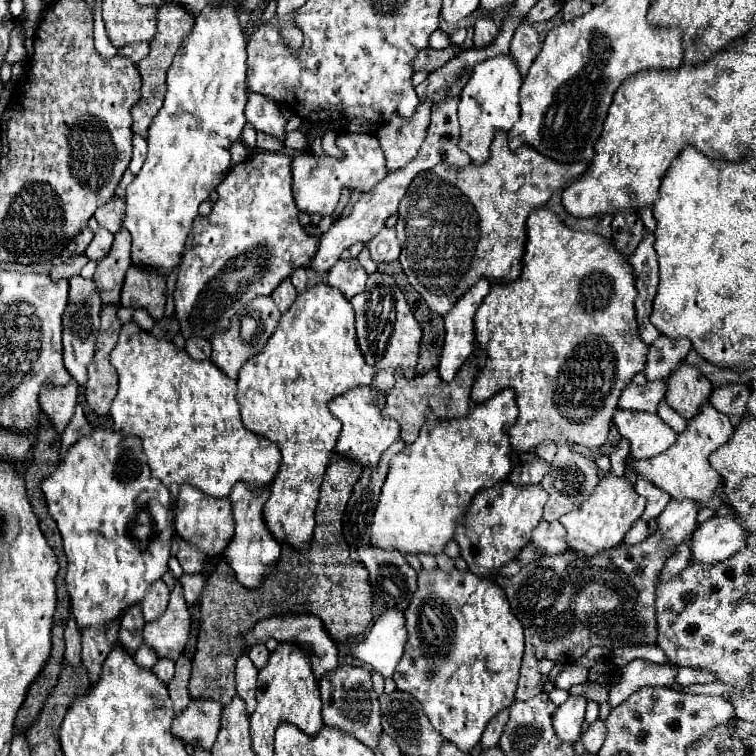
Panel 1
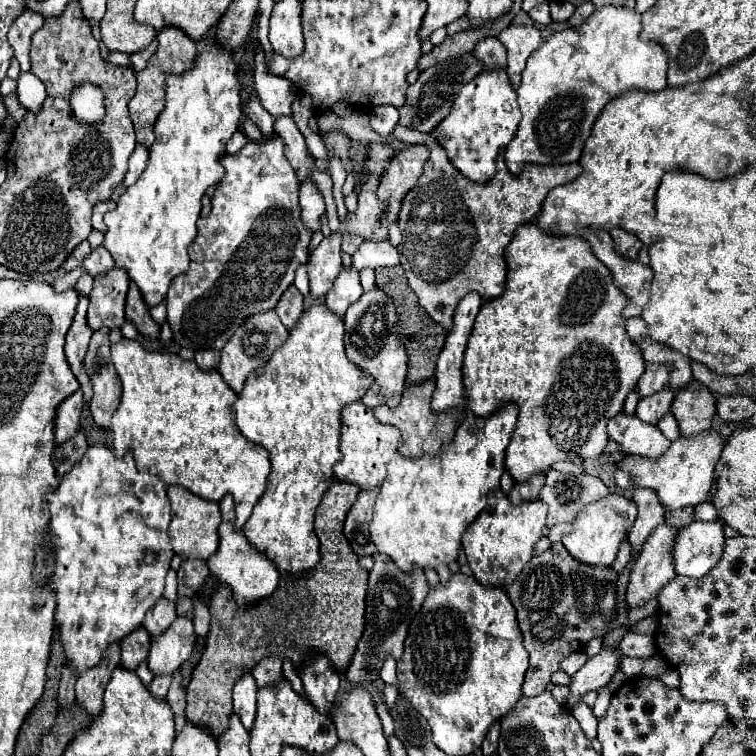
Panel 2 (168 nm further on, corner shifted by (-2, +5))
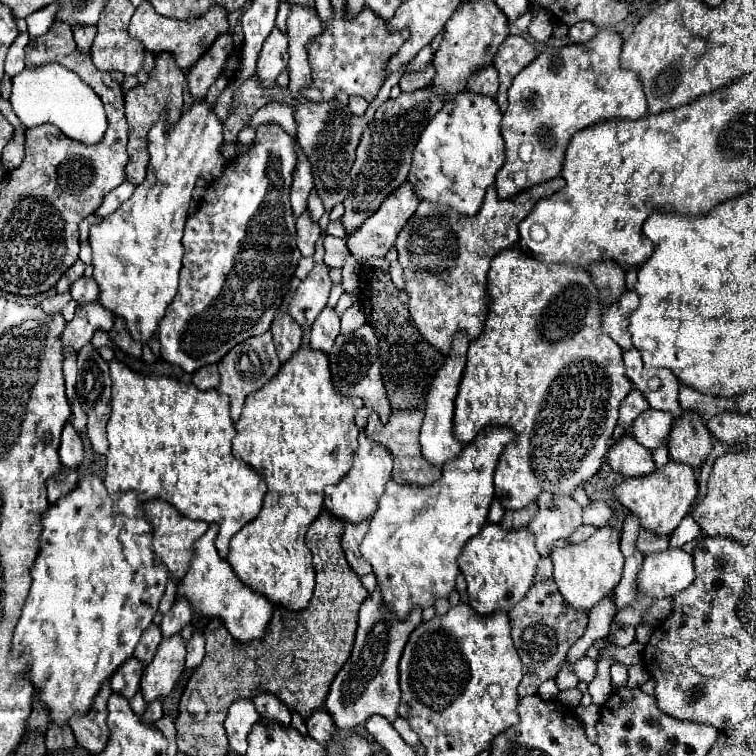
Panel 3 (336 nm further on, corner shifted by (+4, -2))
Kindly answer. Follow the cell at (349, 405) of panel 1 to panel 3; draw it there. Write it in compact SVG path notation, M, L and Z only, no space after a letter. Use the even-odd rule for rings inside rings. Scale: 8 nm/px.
M360 429L358 449L352 455L352 469L342 477L340 483L326 487L324 507L332 515L336 515L336 517L340 517L344 521L352 521L352 523L362 521L366 517L372 517L372 513L376 511L378 497L384 491L384 485L392 477L392 461L394 461L392 453L384 445L372 441L366 435L366 429Z

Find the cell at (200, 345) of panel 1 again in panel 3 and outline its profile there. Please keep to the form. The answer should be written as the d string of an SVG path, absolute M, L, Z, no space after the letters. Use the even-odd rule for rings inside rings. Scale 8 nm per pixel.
M216 365L200 367L198 371L192 373L192 383L194 383L198 389L216 389L218 383L220 383L218 367L216 367Z

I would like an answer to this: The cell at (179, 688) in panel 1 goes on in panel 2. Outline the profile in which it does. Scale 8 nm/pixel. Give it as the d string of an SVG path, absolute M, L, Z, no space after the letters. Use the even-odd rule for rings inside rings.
M176 672L172 676L172 684L170 684L170 690L168 690L168 696L166 696L172 712L174 712L174 720L176 720L176 734L184 728L186 724L186 718L184 718L184 708L186 708L186 692L182 688L182 676L180 672Z

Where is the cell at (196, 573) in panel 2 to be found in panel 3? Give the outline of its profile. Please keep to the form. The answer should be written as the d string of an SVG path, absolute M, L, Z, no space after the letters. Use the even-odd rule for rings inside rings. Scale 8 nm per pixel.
M178 597L168 613L164 613L164 619L160 623L162 637L170 637L174 633L180 633L184 625L188 625L192 619L192 605L188 599Z

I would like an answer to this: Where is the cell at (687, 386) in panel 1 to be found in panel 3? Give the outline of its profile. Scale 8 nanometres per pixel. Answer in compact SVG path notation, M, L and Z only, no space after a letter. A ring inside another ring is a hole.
M684 411L668 435L670 457L692 467L700 467L712 449L712 435L696 411Z

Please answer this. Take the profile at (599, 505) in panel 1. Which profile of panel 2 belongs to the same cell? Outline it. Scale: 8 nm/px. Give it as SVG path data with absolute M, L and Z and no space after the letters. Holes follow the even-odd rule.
M614 492L598 500L596 504L586 506L576 518L574 518L574 530L562 538L564 548L570 552L570 556L582 564L588 566L612 566L616 560L618 548L622 540L628 536L628 528L632 528L636 520L636 506L632 500L626 500Z

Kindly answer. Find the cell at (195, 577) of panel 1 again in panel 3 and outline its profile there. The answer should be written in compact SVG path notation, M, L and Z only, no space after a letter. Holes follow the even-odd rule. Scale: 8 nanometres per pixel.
M192 633L188 641L188 655L186 655L186 667L196 669L202 663L204 657L204 635L202 633Z

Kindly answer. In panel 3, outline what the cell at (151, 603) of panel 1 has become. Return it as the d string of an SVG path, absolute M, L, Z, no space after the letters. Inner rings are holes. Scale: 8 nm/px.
M152 623L140 637L136 649L134 649L134 657L140 659L144 665L150 663L150 659L154 657L154 651L158 647L158 643L162 641L162 631L160 631L160 625Z

